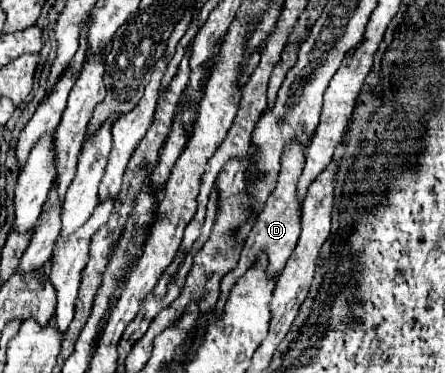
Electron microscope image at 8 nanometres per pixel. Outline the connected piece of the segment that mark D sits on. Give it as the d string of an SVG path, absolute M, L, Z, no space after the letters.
M291 140L291 144L287 144L287 148L283 148L283 160L281 160L281 172L279 172L277 186L271 192L271 196L267 198L267 202L263 206L263 212L259 212L259 216L255 218L255 224L253 224L253 228L251 228L251 232L247 236L247 242L245 242L245 248L241 252L241 260L237 264L237 268L233 272L229 272L221 280L221 298L219 298L215 310L223 312L223 304L225 304L227 296L229 296L231 286L237 282L239 276L243 276L253 266L259 252L269 254L267 272L271 272L271 276L285 268L285 262L289 260L291 252L295 250L295 244L297 244L299 232L301 232L301 200L299 200L299 196L295 196L295 192L297 192L297 180L299 180L299 176L303 172L305 156L307 156L305 148L297 140Z

